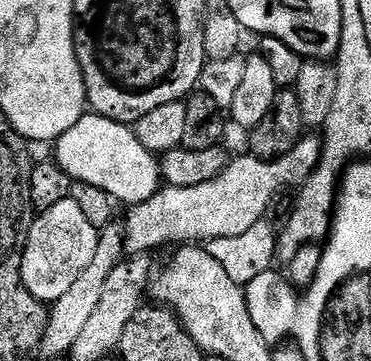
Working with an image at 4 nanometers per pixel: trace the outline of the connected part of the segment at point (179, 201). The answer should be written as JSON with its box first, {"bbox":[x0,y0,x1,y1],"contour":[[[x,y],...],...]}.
{"bbox":[121,135,323,255],"contour":[[[305,135],[297,143],[297,147],[289,151],[289,155],[279,157],[275,161],[260,161],[254,155],[246,155],[247,157],[239,157],[236,161],[234,158],[227,168],[221,171],[221,175],[217,175],[217,179],[209,179],[209,183],[200,183],[198,187],[160,188],[158,193],[145,199],[145,203],[130,206],[126,210],[127,222],[122,222],[121,225],[126,252],[131,255],[147,255],[152,252],[150,249],[159,249],[170,241],[206,243],[222,237],[245,235],[245,231],[249,231],[253,223],[264,220],[263,212],[270,206],[271,199],[291,187],[287,185],[298,187],[303,184],[313,167],[317,167],[322,150],[323,143],[318,136]]]}

